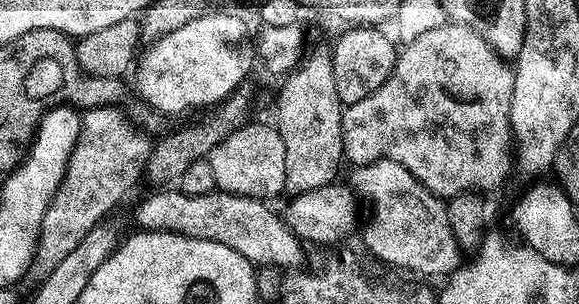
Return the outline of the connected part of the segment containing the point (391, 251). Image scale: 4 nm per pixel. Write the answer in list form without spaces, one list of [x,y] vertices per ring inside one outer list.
[[[376,161],[360,166],[354,173],[357,174],[354,175],[352,184],[356,192],[363,197],[370,197],[375,205],[375,215],[365,229],[365,245],[379,260],[386,261],[397,269],[414,269],[425,277],[441,277],[460,267],[463,250],[455,237],[455,231],[451,229],[448,204],[436,193],[432,193],[422,178],[394,161]]]

